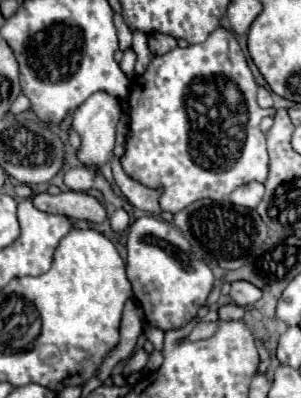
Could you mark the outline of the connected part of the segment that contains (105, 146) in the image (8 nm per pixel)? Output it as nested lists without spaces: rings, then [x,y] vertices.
[[[96,92],[84,104],[78,106],[78,110],[74,112],[72,128],[80,134],[80,140],[82,140],[80,148],[78,148],[78,160],[84,166],[100,168],[110,160],[112,150],[114,150],[114,138],[116,138],[118,120],[120,120],[120,104],[118,104],[118,98],[112,98],[110,94]]]

